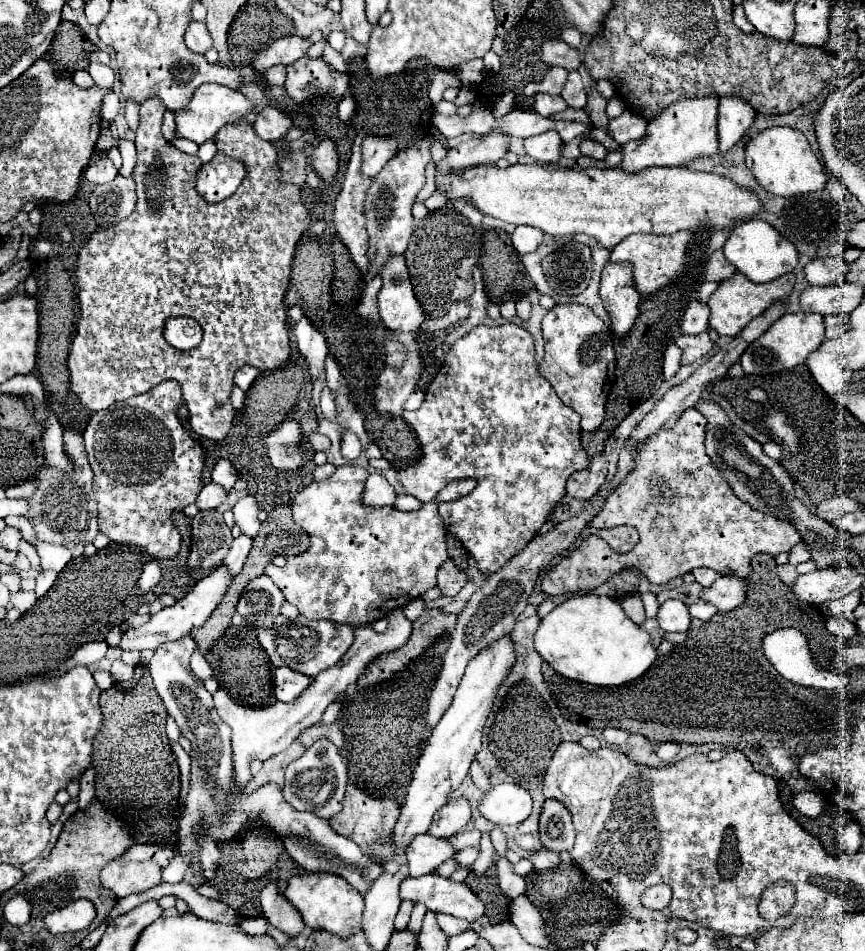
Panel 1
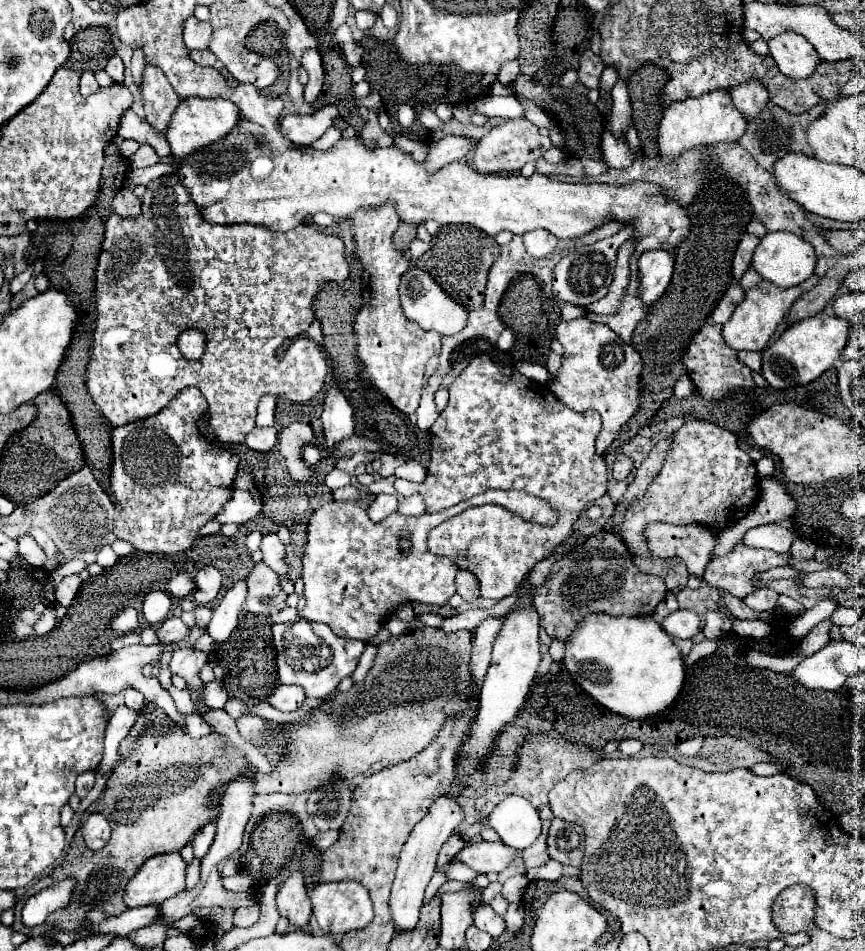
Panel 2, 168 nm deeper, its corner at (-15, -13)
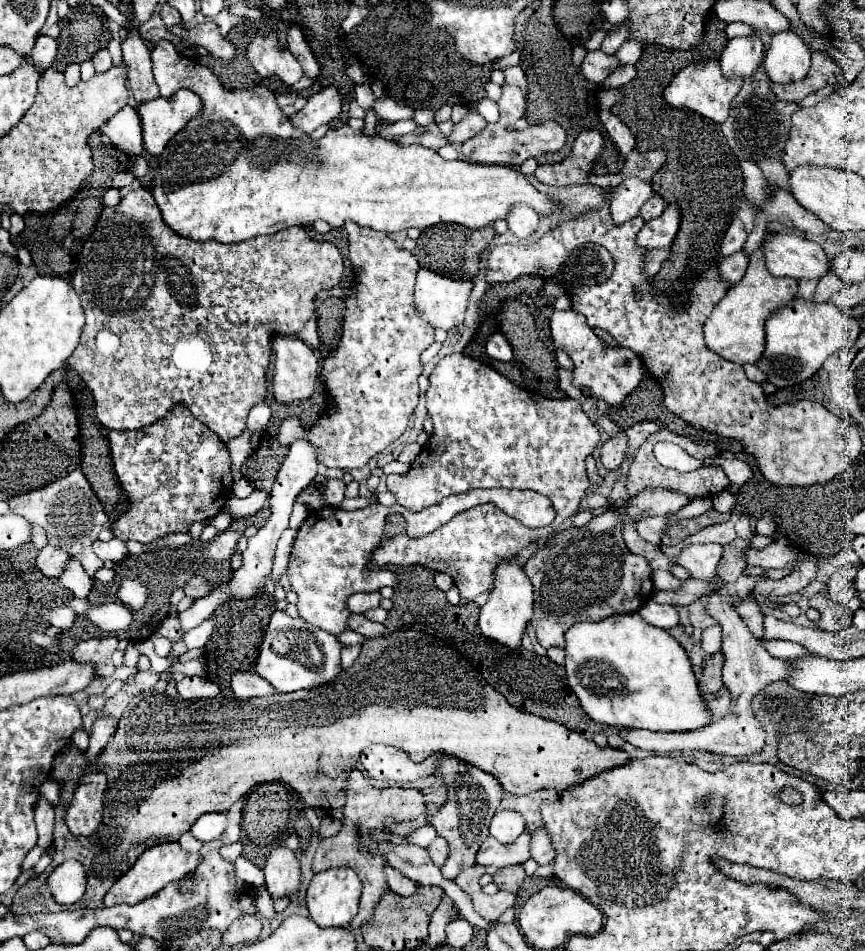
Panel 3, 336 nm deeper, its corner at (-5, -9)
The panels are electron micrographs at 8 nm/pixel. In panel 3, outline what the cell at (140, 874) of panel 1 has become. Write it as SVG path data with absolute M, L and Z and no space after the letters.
M178 842L154 846L154 848L146 850L136 860L136 864L118 882L114 882L114 886L104 896L104 906L114 906L114 904L130 904L130 906L134 906L134 904L142 902L142 900L154 896L166 884L170 884L170 882L180 880L182 876L186 876L190 870L194 870L200 864L200 860L202 860L202 856L198 852L190 854L190 852L182 850Z

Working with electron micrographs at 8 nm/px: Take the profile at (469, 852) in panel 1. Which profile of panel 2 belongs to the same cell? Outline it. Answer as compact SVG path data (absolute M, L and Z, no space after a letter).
M454 864L452 868L450 868L450 872L448 872L448 878L452 878L452 880L460 880L460 882L472 882L472 880L476 880L476 872L472 870L472 868L468 868L466 864Z

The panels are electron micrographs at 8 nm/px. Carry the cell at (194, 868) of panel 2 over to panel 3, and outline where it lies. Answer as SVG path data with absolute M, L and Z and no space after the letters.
M186 832L178 842L180 842L180 846L182 846L184 850L188 850L188 852L200 852L200 848L202 848L202 842L198 842L198 838L190 836L188 832Z

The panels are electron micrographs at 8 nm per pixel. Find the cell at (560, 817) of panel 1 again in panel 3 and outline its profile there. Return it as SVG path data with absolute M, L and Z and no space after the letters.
M544 828L532 830L532 848L530 848L530 854L532 854L532 858L538 864L550 864L554 860L556 854L554 854L554 848L550 844L548 832Z

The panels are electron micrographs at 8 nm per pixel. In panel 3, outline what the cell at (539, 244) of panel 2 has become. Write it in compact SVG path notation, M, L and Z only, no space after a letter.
M514 206L514 210L510 210L506 220L510 230L518 238L528 238L530 234L536 232L538 226L538 214L534 214L534 210L530 210L528 206Z

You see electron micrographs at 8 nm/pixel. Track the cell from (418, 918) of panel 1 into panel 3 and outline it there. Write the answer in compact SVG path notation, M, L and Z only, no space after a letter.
M529 831L523 832L520 838L512 844L500 844L498 840L488 836L478 850L476 862L484 864L484 866L496 866L496 868L524 864L530 858L530 842Z

